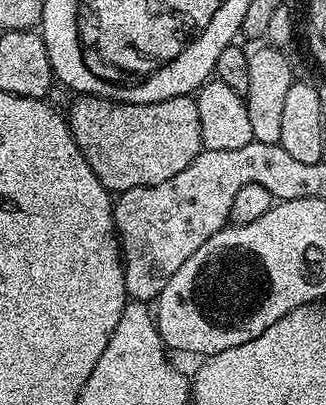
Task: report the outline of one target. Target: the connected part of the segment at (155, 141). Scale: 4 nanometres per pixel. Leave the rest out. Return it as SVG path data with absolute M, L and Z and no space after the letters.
M78 95L67 111L67 123L75 138L75 146L83 154L87 166L111 194L120 194L139 186L155 186L175 178L203 150L199 130L199 110L192 95L167 98L150 104L123 104L119 100L105 100L102 96Z

